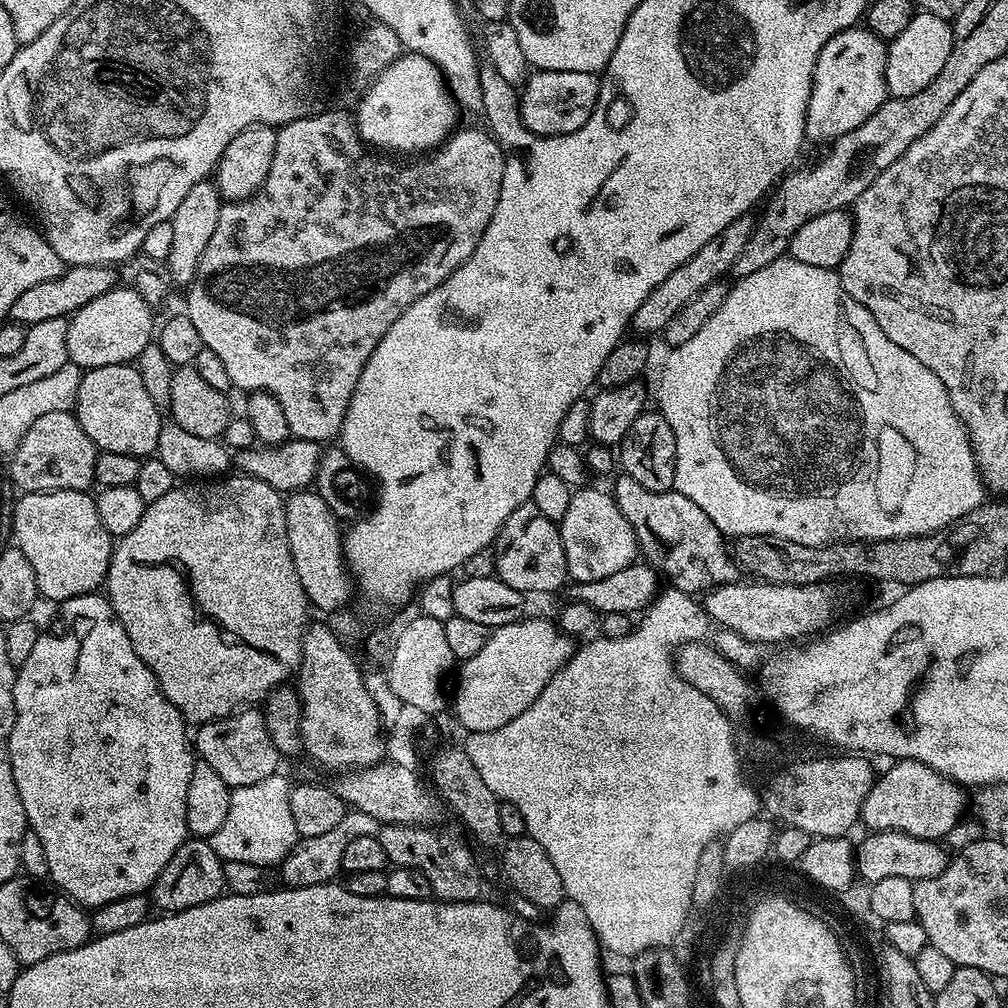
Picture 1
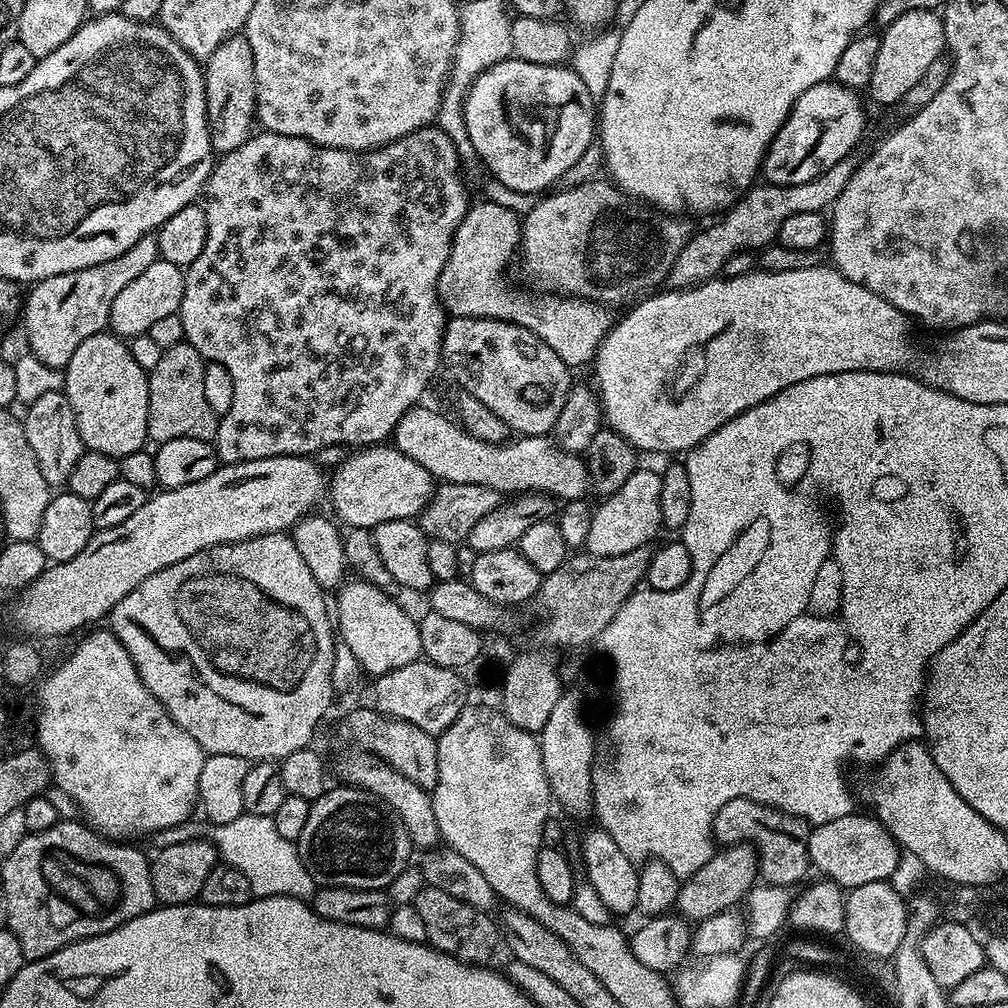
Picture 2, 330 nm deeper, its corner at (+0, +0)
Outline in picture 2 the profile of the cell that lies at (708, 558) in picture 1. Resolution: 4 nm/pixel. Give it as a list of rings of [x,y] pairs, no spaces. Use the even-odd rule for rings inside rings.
[[[417,406],[402,414],[394,433],[394,446],[406,454],[406,458],[414,458],[414,462],[418,462],[418,466],[426,469],[437,481],[490,486],[501,494],[543,492],[560,502],[579,500],[589,495],[585,457],[567,452],[551,435],[520,436],[509,438],[503,444],[491,444],[464,431],[451,415],[443,416],[432,408],[424,407]]]

